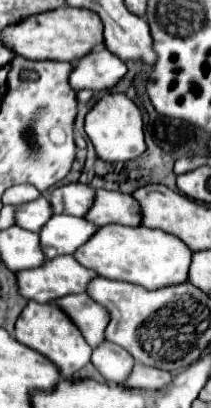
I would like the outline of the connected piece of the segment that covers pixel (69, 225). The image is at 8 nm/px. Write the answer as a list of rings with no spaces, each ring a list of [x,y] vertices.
[[[52,215],[38,233],[42,253],[46,259],[54,259],[58,255],[72,255],[96,233],[96,229],[96,225],[82,217]]]

